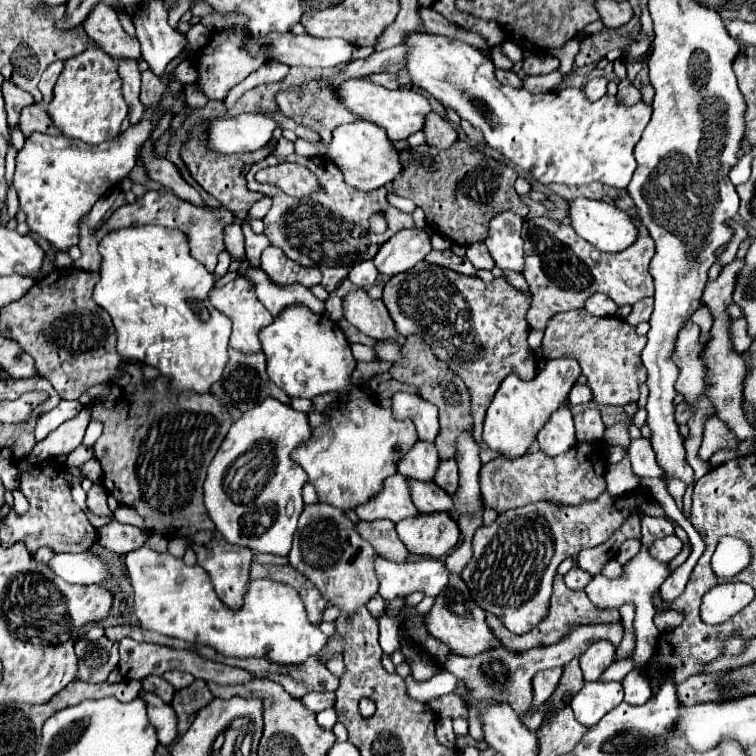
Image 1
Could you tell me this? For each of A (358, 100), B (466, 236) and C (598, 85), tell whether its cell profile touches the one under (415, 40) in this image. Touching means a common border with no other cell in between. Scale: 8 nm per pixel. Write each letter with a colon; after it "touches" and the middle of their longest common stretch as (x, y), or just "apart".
A: touches (420, 91)
B: touches (513, 165)
C: touches (591, 100)

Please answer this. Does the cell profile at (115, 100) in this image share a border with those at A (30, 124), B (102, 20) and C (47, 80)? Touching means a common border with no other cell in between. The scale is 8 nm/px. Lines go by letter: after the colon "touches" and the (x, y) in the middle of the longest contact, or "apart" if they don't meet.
A: touches (51, 120)
B: touches (105, 52)
C: touches (55, 83)

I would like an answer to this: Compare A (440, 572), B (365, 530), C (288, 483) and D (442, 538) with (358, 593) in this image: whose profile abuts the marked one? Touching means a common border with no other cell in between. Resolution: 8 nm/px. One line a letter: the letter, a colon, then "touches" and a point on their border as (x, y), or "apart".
A: touches (375, 574)
B: touches (364, 540)
C: touches (295, 530)
D: apart

